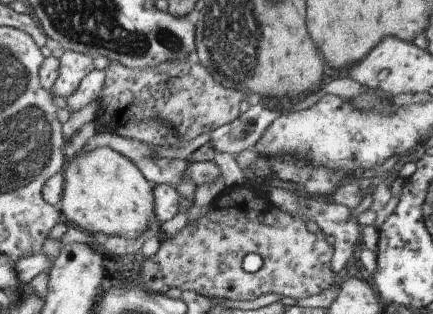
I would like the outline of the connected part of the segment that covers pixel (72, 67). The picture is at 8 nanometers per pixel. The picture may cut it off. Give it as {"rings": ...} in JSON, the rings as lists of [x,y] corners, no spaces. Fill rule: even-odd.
{"rings":[[[65,51],[65,55],[61,57],[63,67],[61,67],[61,77],[53,87],[53,95],[65,97],[69,99],[71,95],[75,95],[83,83],[83,79],[87,75],[91,75],[95,69],[95,57],[87,55],[87,53],[79,53],[79,51]]]}

